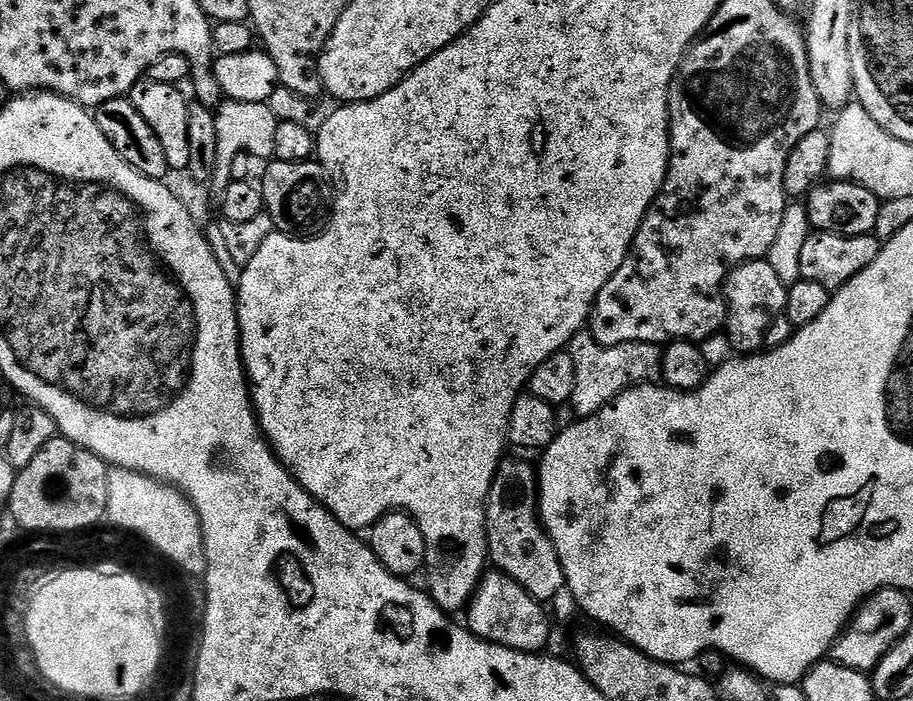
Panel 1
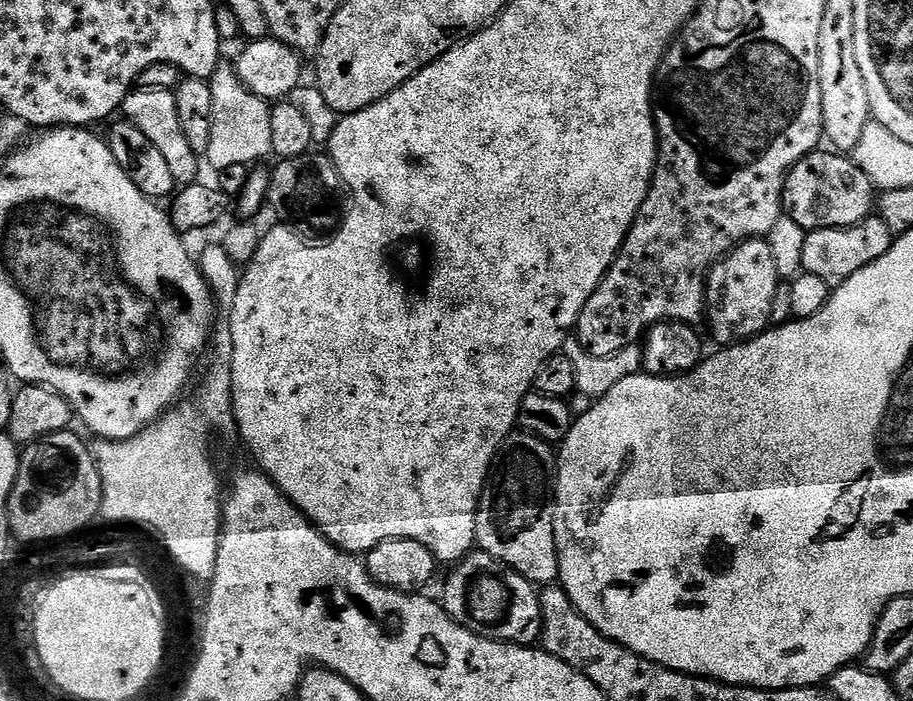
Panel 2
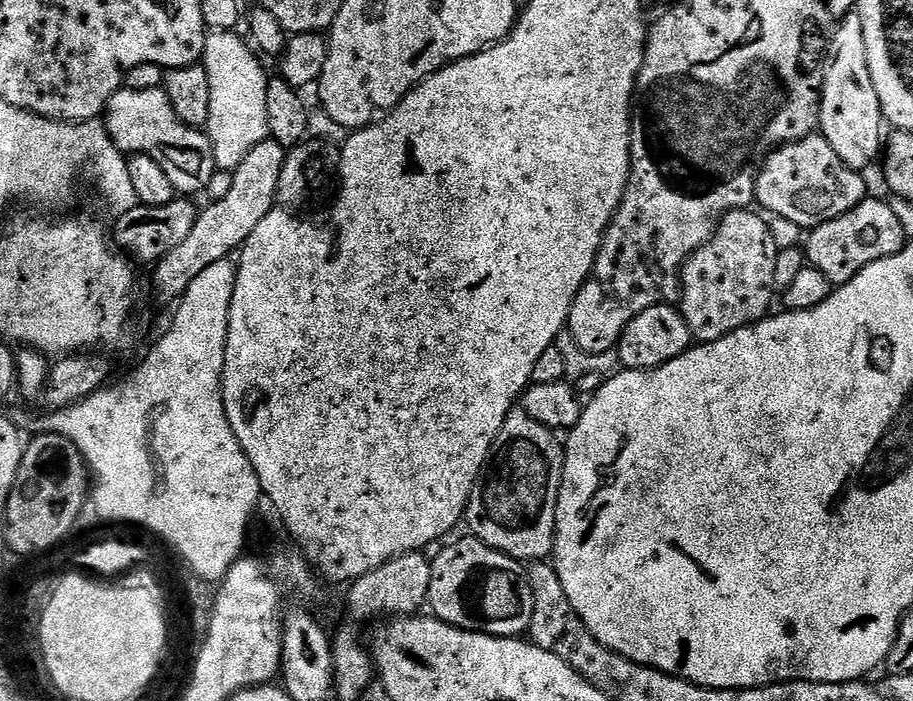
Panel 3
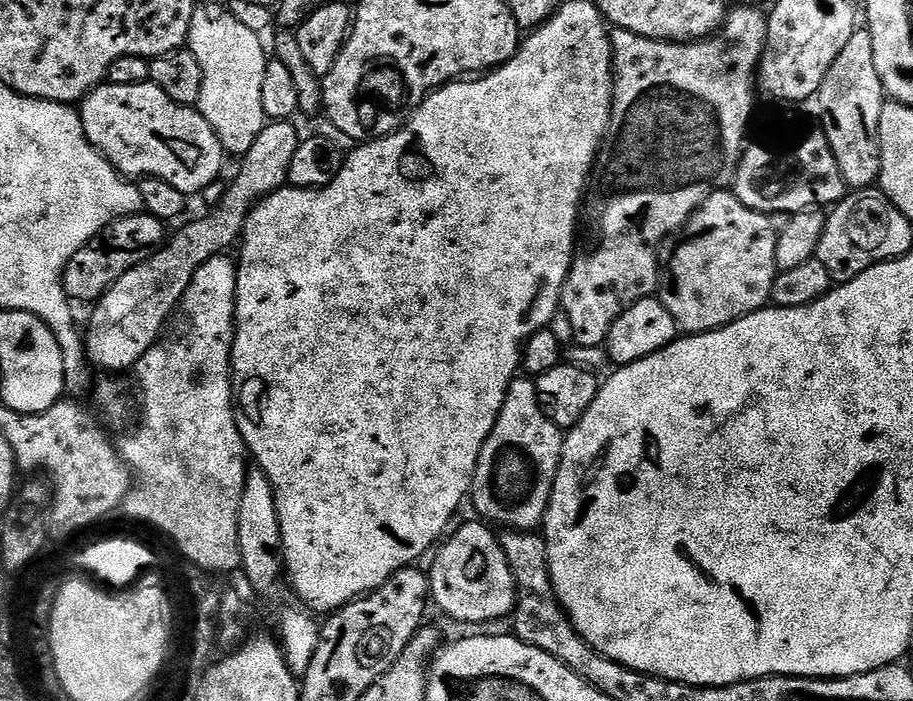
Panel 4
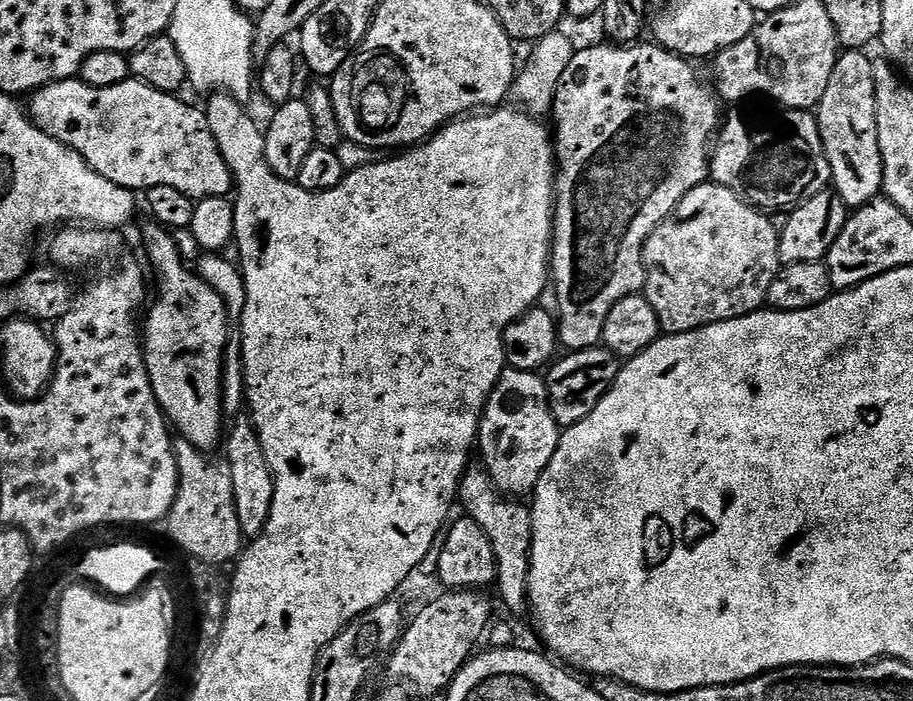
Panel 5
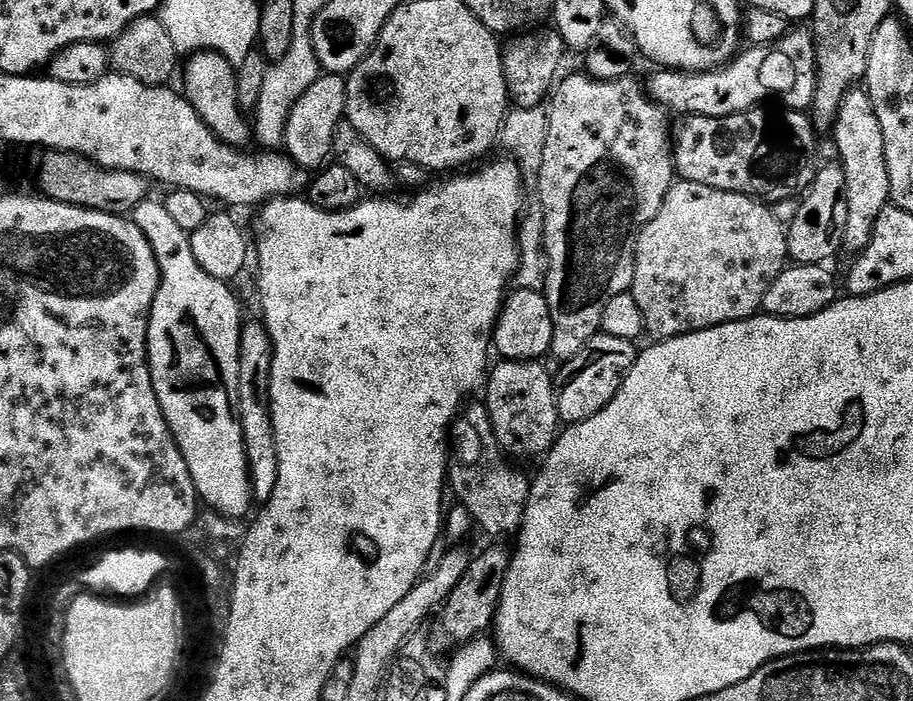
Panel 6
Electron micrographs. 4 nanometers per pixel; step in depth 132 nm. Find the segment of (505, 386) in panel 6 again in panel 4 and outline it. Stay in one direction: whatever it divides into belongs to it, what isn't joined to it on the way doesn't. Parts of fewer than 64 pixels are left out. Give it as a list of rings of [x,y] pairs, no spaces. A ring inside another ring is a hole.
[[[535,379],[512,380],[498,422],[482,446],[476,476],[472,479],[470,504],[476,507],[480,515],[477,517],[493,525],[501,524],[499,527],[504,530],[539,529],[554,490],[554,477],[564,453],[564,438],[565,433],[540,405]]]

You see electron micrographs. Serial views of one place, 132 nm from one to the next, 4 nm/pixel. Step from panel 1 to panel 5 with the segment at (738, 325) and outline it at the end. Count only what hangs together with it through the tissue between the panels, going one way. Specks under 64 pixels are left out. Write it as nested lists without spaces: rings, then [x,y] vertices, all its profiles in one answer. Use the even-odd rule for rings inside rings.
[[[711,182],[690,190],[690,194],[678,202],[675,215],[688,217],[685,220],[665,220],[644,244],[646,278],[642,294],[650,306],[654,306],[654,314],[658,314],[661,333],[677,336],[761,311],[768,299],[770,282],[774,282],[782,267],[780,234],[770,226],[768,216],[761,209],[747,204],[726,186]]]

